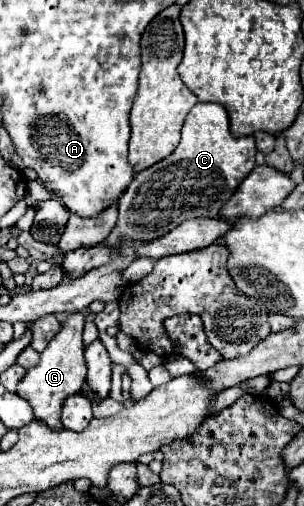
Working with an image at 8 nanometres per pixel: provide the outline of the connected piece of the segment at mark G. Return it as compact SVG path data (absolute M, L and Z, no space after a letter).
M71 313L65 323L61 323L59 333L51 339L51 343L45 347L45 351L39 357L39 363L31 369L27 369L25 377L17 385L17 393L29 401L33 407L33 413L37 419L45 421L51 429L61 429L61 403L65 397L79 393L81 385L85 383L87 375L87 363L83 357L83 341L81 341L81 331L85 325L85 315L83 313Z

